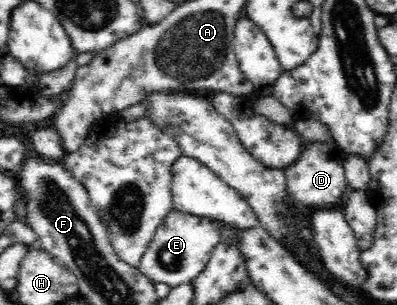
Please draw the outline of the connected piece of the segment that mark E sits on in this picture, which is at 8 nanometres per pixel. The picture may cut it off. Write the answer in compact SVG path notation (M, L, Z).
M173 210L158 227L152 243L142 256L140 272L154 284L165 283L172 288L188 285L202 273L219 242L220 231L212 220Z

